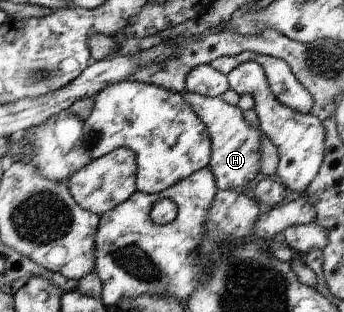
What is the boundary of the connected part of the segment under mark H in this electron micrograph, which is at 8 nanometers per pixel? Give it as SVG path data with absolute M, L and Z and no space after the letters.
M183 91L183 103L189 103L189 109L205 127L210 141L208 169L213 175L217 190L233 190L243 187L258 175L259 139L258 127L245 123L242 112L237 106L229 105L221 97L208 97Z

